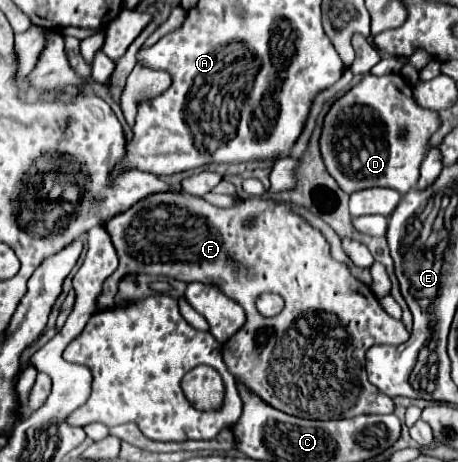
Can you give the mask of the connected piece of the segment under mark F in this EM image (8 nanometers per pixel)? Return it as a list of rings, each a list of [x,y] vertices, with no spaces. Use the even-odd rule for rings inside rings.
[[[155,194],[155,196],[149,196],[147,200],[141,200],[139,204],[135,204],[133,208],[129,208],[127,212],[123,214],[117,214],[115,218],[111,218],[107,224],[105,224],[107,232],[111,234],[111,240],[113,240],[113,246],[117,250],[117,256],[119,256],[119,268],[105,280],[103,284],[103,292],[99,296],[99,308],[105,310],[105,308],[113,308],[113,296],[117,292],[117,284],[123,276],[127,274],[161,274],[161,276],[167,276],[167,278],[175,278],[175,280],[181,280],[181,282],[203,282],[203,284],[211,284],[211,286],[217,286],[227,298],[239,302],[239,306],[245,310],[245,326],[241,326],[241,330],[237,334],[233,334],[225,344],[223,344],[223,360],[229,368],[229,372],[235,376],[237,382],[241,382],[243,386],[249,386],[249,390],[253,390],[253,394],[257,394],[263,402],[269,402],[269,406],[273,406],[275,410],[281,410],[285,414],[291,414],[291,416],[297,416],[297,418],[307,418],[307,420],[339,420],[339,418],[353,418],[353,416],[359,416],[359,414],[391,414],[395,410],[393,406],[393,400],[385,394],[381,394],[369,380],[367,380],[367,374],[365,374],[365,352],[375,346],[375,344],[391,344],[391,346],[399,346],[403,342],[407,342],[409,338],[409,332],[405,330],[403,322],[391,318],[389,314],[385,314],[385,310],[381,308],[379,300],[375,298],[375,294],[371,292],[371,288],[363,282],[359,282],[357,278],[351,276],[351,272],[347,270],[345,264],[337,262],[331,258],[331,246],[329,242],[325,240],[325,236],[313,228],[309,222],[305,222],[297,212],[293,212],[285,202],[281,200],[273,200],[273,198],[247,198],[243,204],[239,206],[231,206],[231,208],[217,208],[209,202],[205,202],[203,198],[199,196],[193,196],[193,194]],[[263,292],[275,292],[275,294],[281,294],[283,300],[285,300],[285,310],[273,318],[265,318],[257,312],[255,308],[255,300],[257,300],[257,294],[263,294]],[[279,342],[285,342],[283,344],[283,356],[281,360],[285,358],[287,360],[287,368],[273,368],[271,362],[275,362],[275,352],[277,352],[277,346]]]

